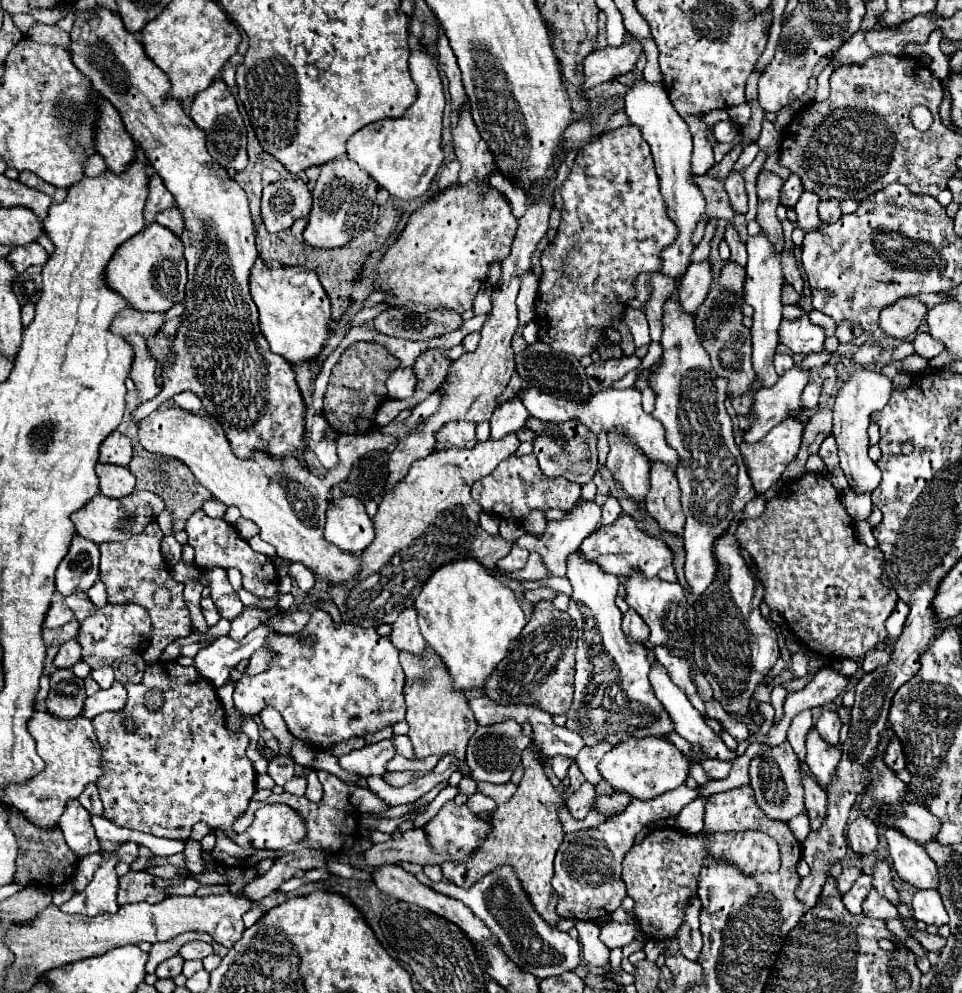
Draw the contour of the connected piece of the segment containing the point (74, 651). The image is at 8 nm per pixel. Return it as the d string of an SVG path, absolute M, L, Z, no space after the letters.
M68 639L66 643L60 645L60 651L58 651L56 659L54 659L54 665L70 669L76 661L80 661L80 651L82 651L80 643L76 639Z

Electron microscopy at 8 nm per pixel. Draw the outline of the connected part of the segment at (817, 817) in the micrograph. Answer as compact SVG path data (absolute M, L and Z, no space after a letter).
M800 769L802 775L802 783L804 783L804 803L808 809L808 817L810 817L810 827L818 829L820 821L824 821L824 809L826 809L826 791L806 773Z

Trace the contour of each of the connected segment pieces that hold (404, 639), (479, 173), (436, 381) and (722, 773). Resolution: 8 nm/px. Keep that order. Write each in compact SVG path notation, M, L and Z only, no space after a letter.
M414 607L404 609L398 615L398 619L392 623L390 641L398 651L408 651L408 653L414 653L414 655L422 655L426 651L426 641L418 631Z
M462 105L458 109L458 121L452 125L452 137L454 137L454 151L462 165L460 169L460 183L468 183L472 179L488 179L488 175L496 169L492 165L492 153L486 145L486 141L480 137L468 105Z
M428 349L424 351L416 363L416 375L418 375L418 385L414 397L418 401L424 401L432 391L436 391L442 381L446 379L446 373L452 365L452 359L448 359L448 349Z
M704 759L704 761L700 761L700 765L710 775L710 781L718 781L718 779L728 777L728 773L732 769L732 763L718 761L718 759Z

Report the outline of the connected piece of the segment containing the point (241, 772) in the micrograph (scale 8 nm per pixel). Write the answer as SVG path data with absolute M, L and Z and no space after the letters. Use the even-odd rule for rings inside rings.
M160 661L144 671L140 683L124 685L128 701L122 711L102 713L92 719L96 737L102 747L102 777L98 779L98 791L104 805L104 817L116 821L120 827L144 831L156 837L186 839L194 823L204 821L212 829L222 829L226 835L232 833L232 821L248 807L256 787L256 771L252 761L246 757L248 737L246 733L234 733L226 727L224 707L216 697L216 689L210 681L204 681L194 667L182 667L174 661ZM144 691L160 691L164 703L160 709L150 711L144 701ZM124 719L132 719L134 731L126 731Z

